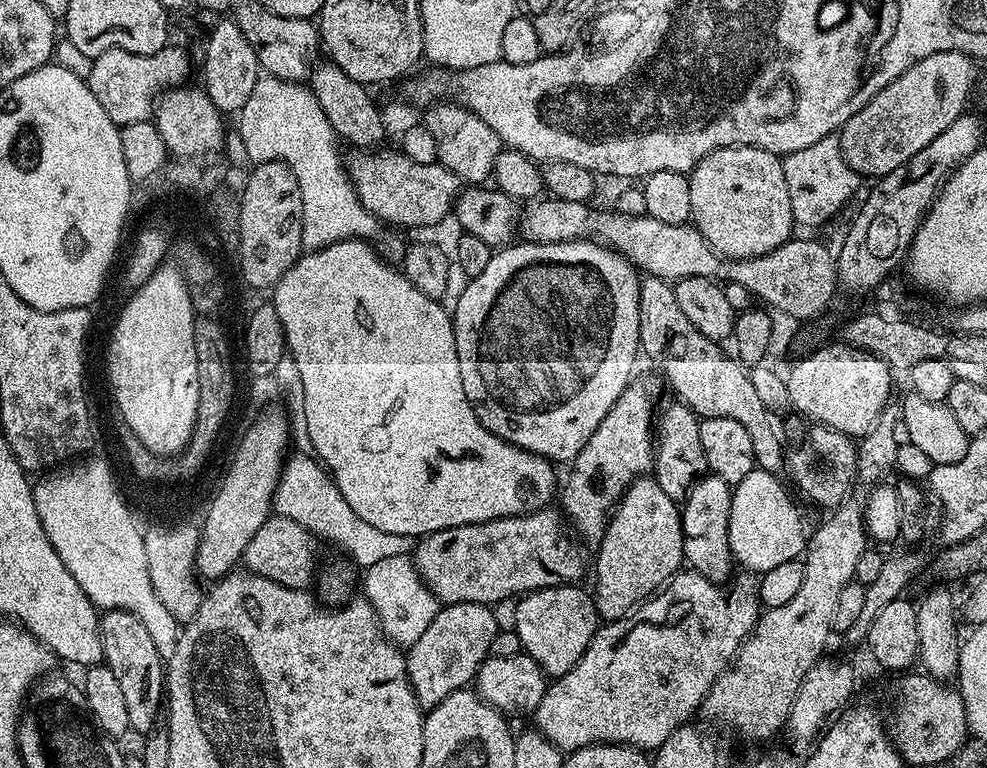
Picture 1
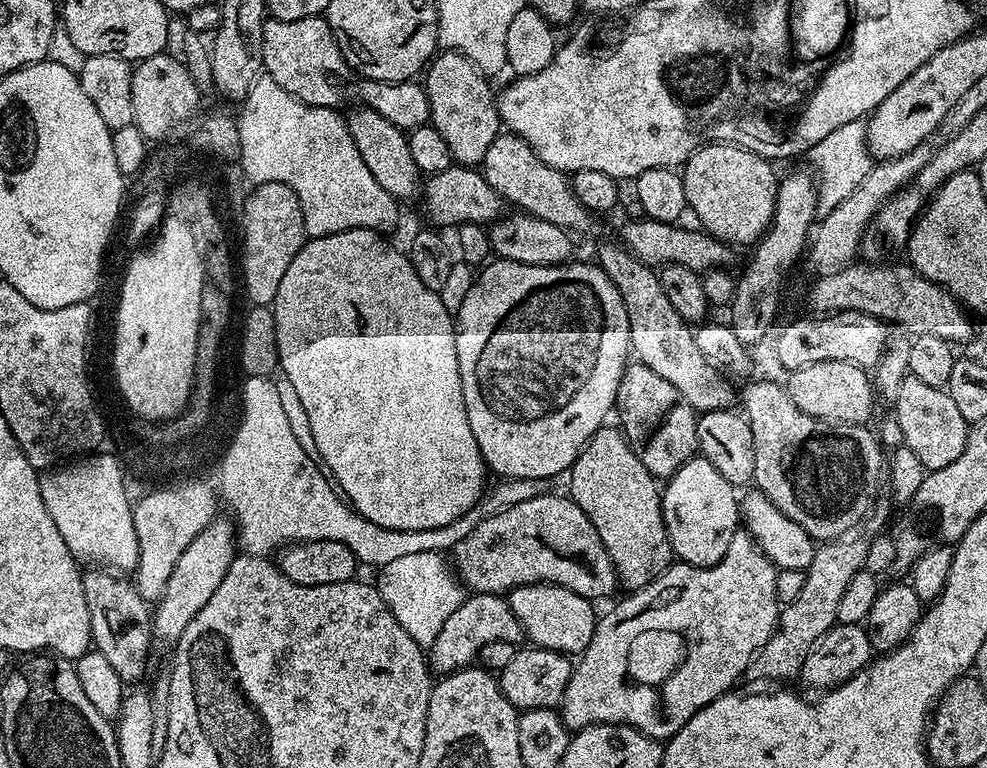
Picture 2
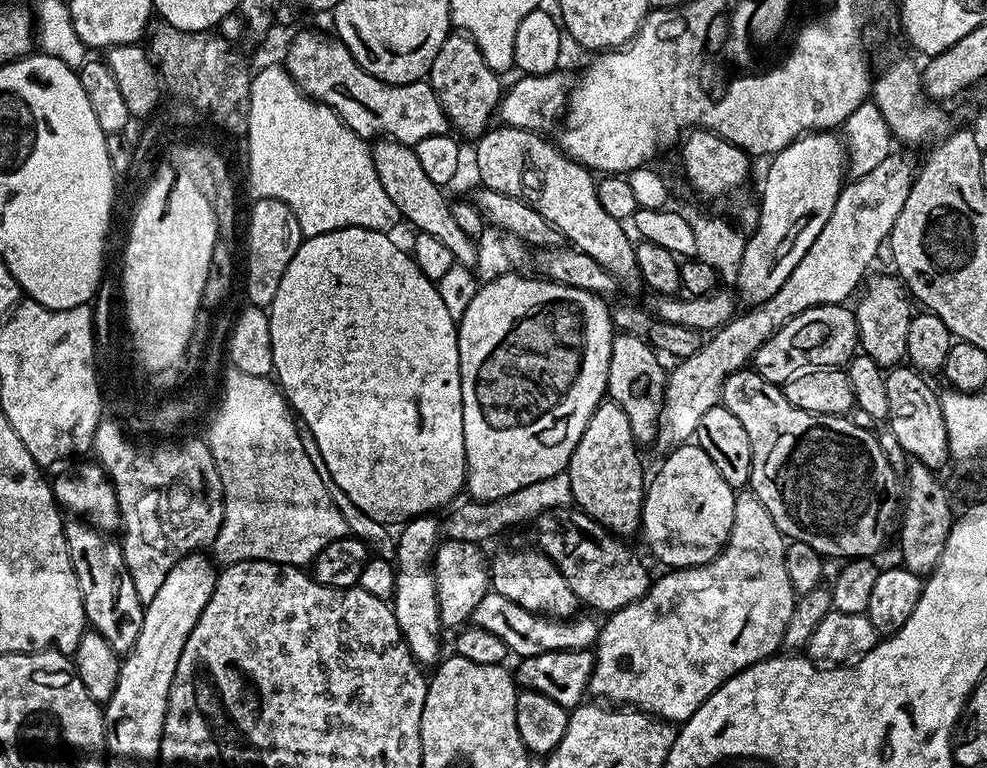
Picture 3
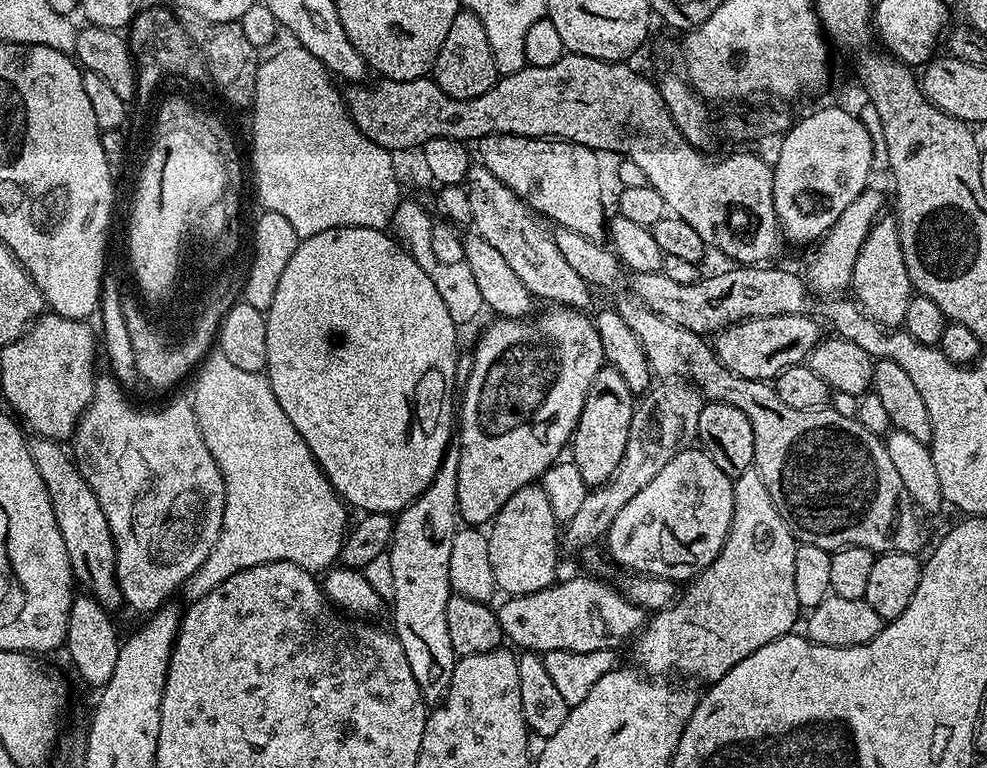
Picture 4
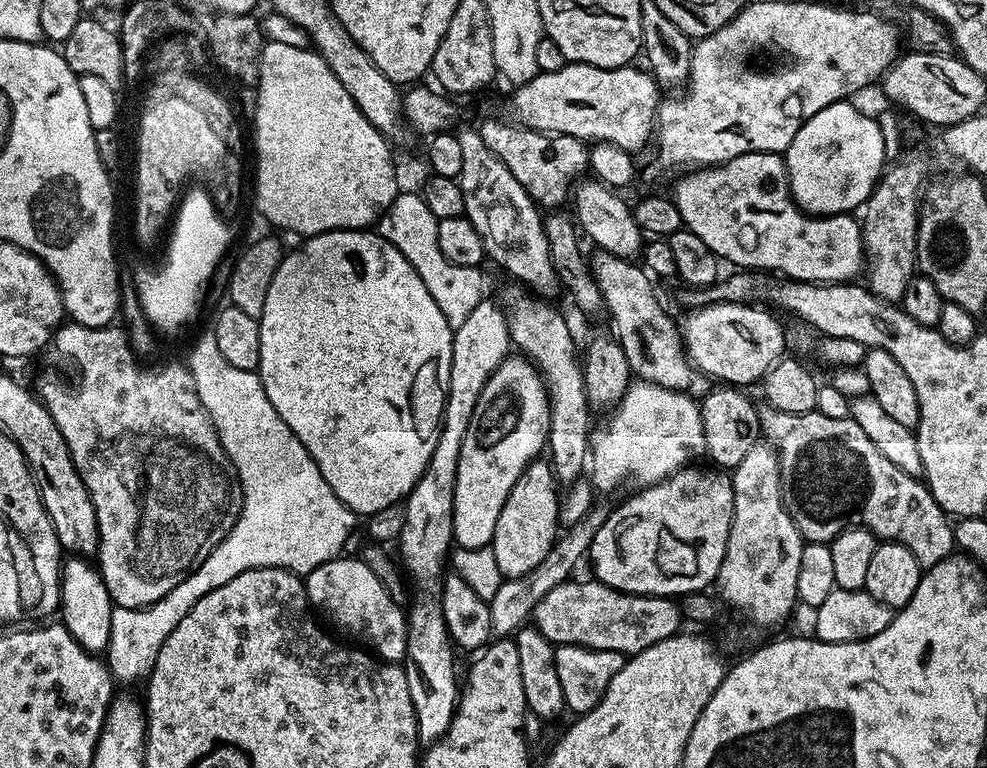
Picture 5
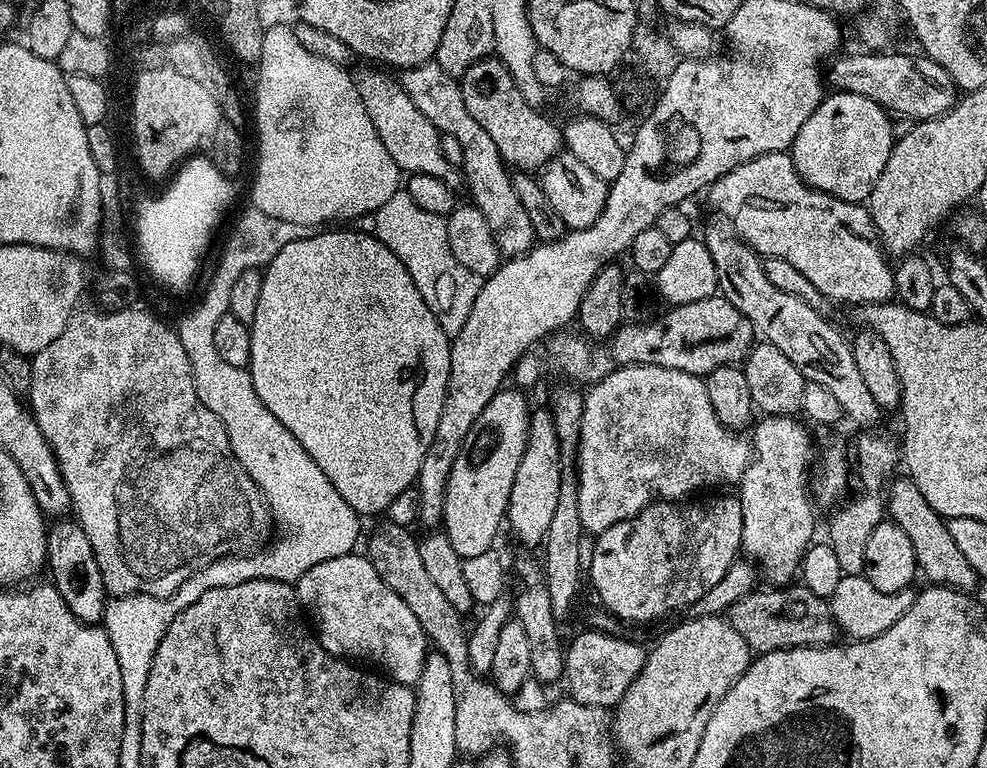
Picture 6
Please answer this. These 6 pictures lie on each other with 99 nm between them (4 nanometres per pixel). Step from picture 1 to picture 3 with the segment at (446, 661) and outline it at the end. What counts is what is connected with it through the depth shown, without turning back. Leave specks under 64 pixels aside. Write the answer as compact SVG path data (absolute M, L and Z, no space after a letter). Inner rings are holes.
M491 590L484 595L482 602L478 602L471 623L482 630L490 630L490 634L498 634L498 638L506 642L509 653L516 658L558 650L588 650L595 645L600 634L600 624L588 616L580 614L569 620L539 616L526 610L526 606L518 606L518 602L510 602L510 598L502 598L502 594Z

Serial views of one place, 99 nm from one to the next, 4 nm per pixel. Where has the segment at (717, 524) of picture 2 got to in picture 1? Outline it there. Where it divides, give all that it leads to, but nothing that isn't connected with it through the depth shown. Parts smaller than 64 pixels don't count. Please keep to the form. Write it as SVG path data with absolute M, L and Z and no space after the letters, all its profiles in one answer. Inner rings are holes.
M705 474L689 488L688 495L682 501L680 521L684 527L684 558L687 567L713 582L727 581L728 571L734 568L728 537L732 490L733 485L722 478Z

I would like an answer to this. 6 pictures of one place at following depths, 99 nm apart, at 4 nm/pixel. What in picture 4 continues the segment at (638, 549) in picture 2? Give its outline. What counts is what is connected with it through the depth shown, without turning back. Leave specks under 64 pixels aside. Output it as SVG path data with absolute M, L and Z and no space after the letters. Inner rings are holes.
M607 366L600 368L598 374L594 374L594 382L590 382L590 390L586 394L586 402L582 402L582 414L578 418L576 423L576 428L572 431L572 438L570 441L570 460L578 468L580 474L582 474L582 479L588 486L601 486L607 483L613 475L615 475L618 470L618 464L622 462L622 454L626 454L626 438L630 438L630 422L632 421L632 409L634 407L634 394L626 382L622 379L622 374L618 374L616 368L609 368Z

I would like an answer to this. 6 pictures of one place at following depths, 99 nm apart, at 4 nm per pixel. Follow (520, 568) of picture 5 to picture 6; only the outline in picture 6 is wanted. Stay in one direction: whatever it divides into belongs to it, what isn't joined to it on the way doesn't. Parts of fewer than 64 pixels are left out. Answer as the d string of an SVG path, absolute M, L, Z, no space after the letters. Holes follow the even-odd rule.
M547 407L540 408L528 417L528 441L522 450L522 462L518 462L518 474L508 499L506 528L526 544L543 545L546 530L554 519L554 506L558 506L560 485L560 443L554 430L552 413Z

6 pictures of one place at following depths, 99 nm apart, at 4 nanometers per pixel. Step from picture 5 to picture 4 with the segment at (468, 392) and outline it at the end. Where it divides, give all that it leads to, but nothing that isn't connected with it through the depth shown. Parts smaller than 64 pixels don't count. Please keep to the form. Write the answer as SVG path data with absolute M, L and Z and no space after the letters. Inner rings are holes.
M453 442L444 451L438 474L426 486L422 495L410 506L406 506L395 517L392 526L392 547L386 553L388 572L392 575L392 624L396 637L402 642L402 650L406 650L406 662L410 662L410 671L414 674L414 682L418 682L418 690L422 694L425 705L435 706L444 699L450 686L450 678L454 674L454 666L458 659L454 646L450 646L450 634L446 630L446 602L454 594L450 582L450 550L454 546L454 538L458 531L458 462L460 461L460 445Z

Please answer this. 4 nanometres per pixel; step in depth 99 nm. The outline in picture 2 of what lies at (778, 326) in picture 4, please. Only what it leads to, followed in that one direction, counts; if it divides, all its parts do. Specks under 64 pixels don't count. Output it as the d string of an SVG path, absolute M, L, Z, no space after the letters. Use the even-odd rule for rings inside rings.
M861 312L808 314L805 320L796 320L781 330L776 340L776 360L788 374L802 370L802 366L814 366L814 362L850 362L872 370L888 345L890 332L884 328L885 321Z

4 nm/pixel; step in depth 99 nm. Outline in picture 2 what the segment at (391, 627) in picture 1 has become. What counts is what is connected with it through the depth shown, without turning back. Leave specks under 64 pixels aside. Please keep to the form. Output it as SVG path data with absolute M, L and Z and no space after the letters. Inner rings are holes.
M438 552L409 554L394 562L386 562L386 566L378 570L377 576L380 577L375 577L374 583L382 594L382 602L386 602L386 606L390 606L390 614L398 618L398 626L402 626L402 630L406 630L406 634L410 634L410 638L414 638L414 642L418 642L425 650L431 649L434 638L438 638L442 626L446 626L446 618L450 618L450 614L454 614L454 610L458 610L466 598L466 589L453 565Z

